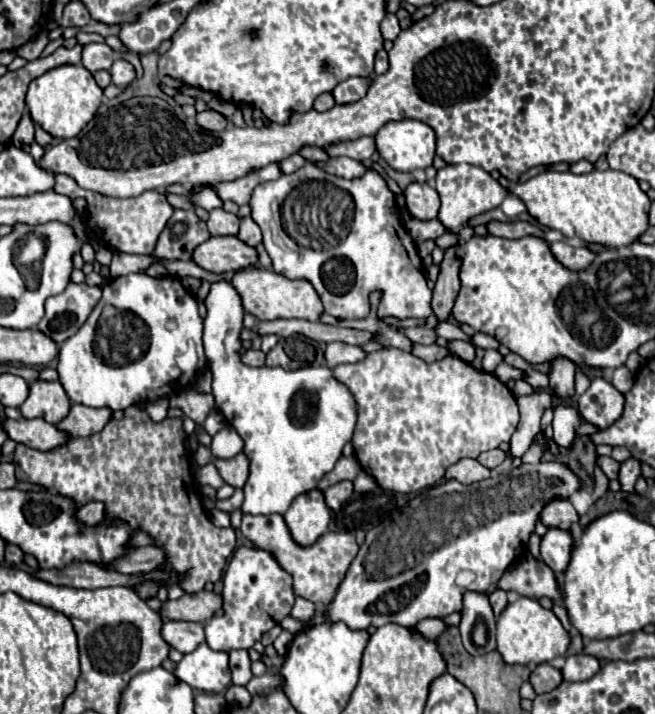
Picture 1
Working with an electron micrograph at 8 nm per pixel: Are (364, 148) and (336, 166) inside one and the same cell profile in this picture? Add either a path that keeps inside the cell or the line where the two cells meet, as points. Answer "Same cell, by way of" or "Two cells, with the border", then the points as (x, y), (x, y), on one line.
Two cells, with the border (329, 157), (345, 156), (349, 159), (354, 159), (366, 163)

